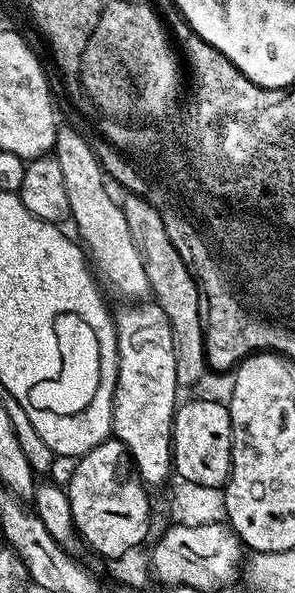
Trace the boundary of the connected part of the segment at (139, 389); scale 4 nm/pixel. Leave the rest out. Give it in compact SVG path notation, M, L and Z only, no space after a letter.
M133 302L116 309L117 389L113 395L112 435L127 446L142 484L154 486L170 479L173 466L173 414L179 407L175 378L177 355L167 314L156 302Z

